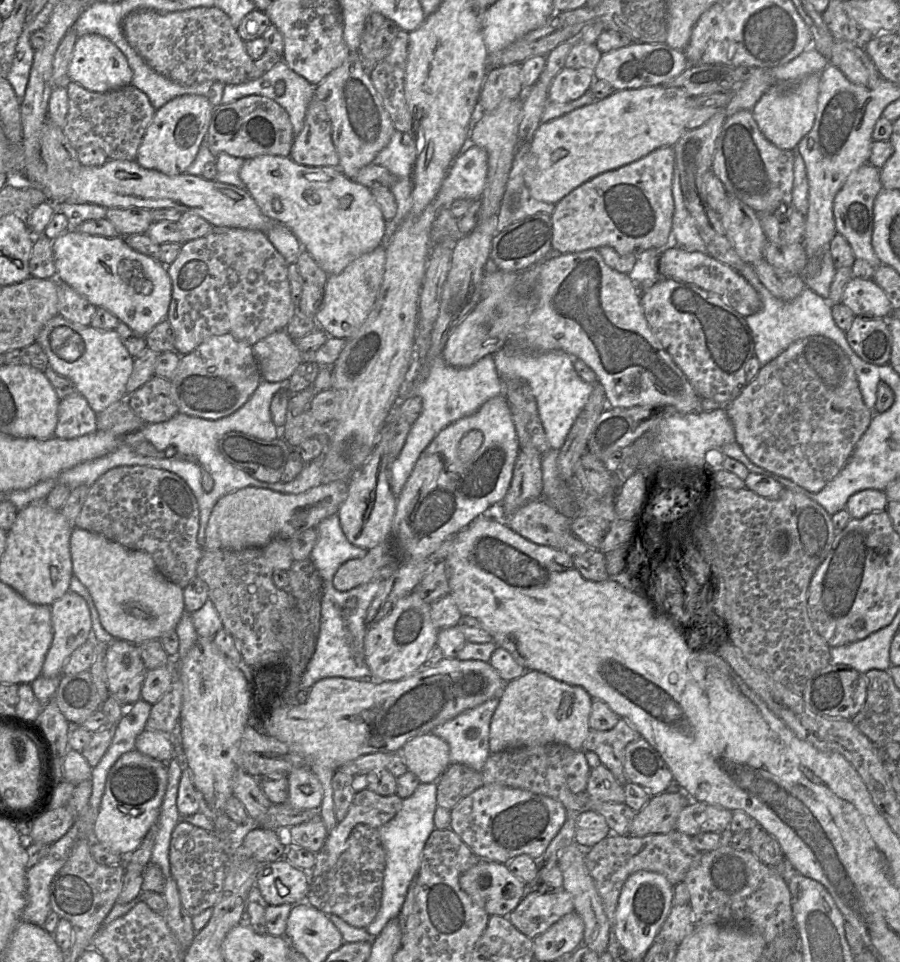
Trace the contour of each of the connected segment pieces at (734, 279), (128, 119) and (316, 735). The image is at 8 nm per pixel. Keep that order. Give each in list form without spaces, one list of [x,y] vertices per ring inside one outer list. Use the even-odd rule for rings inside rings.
[[[670,244],[659,255],[658,270],[661,278],[672,278],[692,283],[716,294],[744,317],[753,315],[762,309],[762,302],[753,286],[740,273],[709,254],[687,251],[677,245]]]
[[[69,80],[66,90],[68,112],[62,129],[70,144],[75,149],[89,144],[96,145],[108,160],[135,160],[143,135],[156,112],[148,97],[131,84],[109,92],[97,93]]]
[[[443,658],[434,667],[423,667],[417,673],[398,681],[374,679],[324,678],[309,690],[307,701],[300,705],[282,705],[276,709],[266,728],[267,735],[284,742],[307,761],[309,769],[317,776],[323,788],[320,815],[327,834],[338,824],[333,801],[331,780],[345,763],[371,753],[401,753],[402,747],[411,738],[431,733],[437,726],[455,718],[465,710],[501,697],[506,682],[490,662]]]

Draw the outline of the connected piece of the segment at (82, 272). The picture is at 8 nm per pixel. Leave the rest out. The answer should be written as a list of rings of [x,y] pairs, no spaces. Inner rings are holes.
[[[69,229],[53,240],[53,252],[58,281],[73,288],[95,307],[108,310],[139,335],[146,337],[155,325],[167,318],[172,284],[166,266],[129,247],[120,235],[106,238]]]

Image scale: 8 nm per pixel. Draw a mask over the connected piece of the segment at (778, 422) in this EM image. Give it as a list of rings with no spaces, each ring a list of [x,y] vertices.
[[[821,335],[809,336],[792,343],[779,356],[762,366],[757,376],[748,383],[741,394],[724,407],[733,425],[736,442],[754,464],[787,478],[810,492],[819,492],[840,472],[874,415],[864,403],[855,369],[848,356],[835,341]]]

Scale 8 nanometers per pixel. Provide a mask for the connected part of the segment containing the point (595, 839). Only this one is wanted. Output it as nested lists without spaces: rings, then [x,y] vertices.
[[[587,810],[577,815],[574,841],[584,850],[592,848],[611,834],[609,825],[599,813]]]

